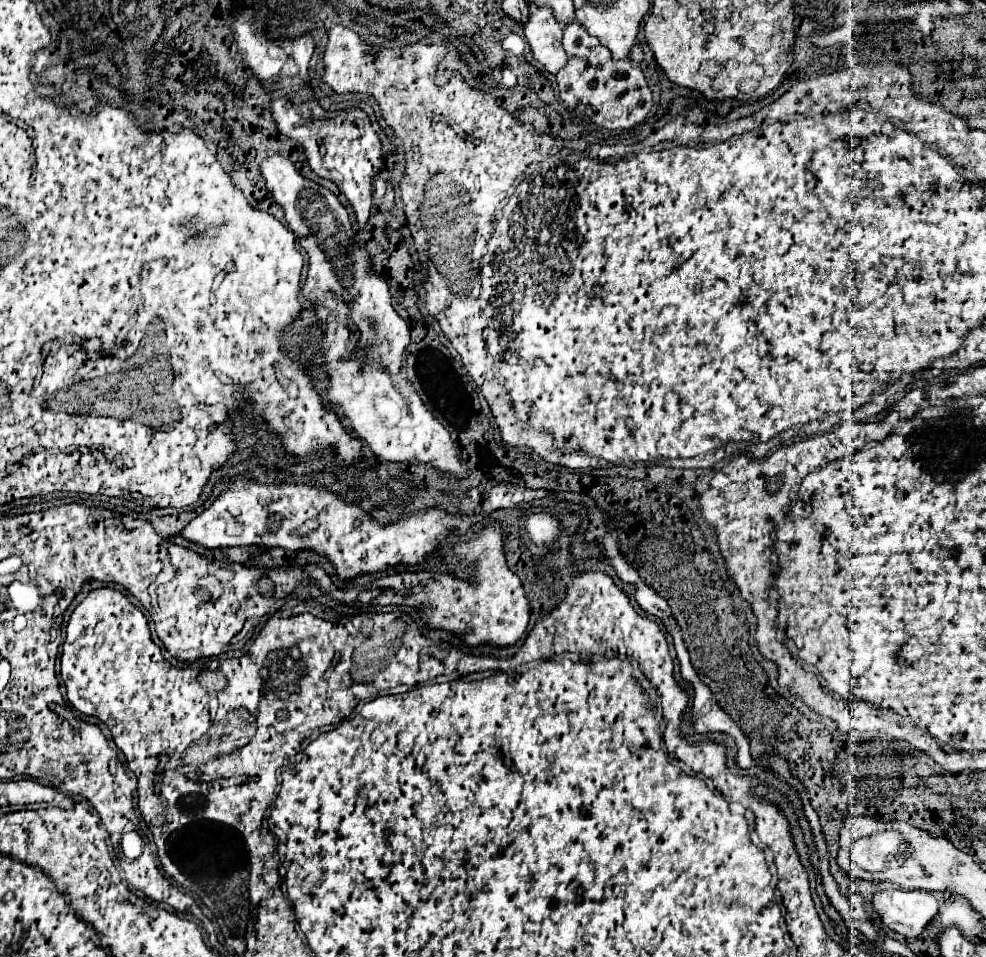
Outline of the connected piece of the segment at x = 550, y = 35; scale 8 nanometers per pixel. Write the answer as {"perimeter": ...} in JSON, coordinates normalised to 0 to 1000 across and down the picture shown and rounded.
{"perimeter":[[[535,3],[535,24],[529,24],[529,28],[542,62],[548,64],[554,74],[566,76],[574,68],[574,55],[570,51],[570,28],[564,24],[560,9]]]}

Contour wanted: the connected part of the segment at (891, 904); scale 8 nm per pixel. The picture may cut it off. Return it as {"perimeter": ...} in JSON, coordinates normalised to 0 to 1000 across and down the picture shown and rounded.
{"perimeter":[[[911,927],[890,931],[884,946],[897,960],[897,967],[921,981],[931,979],[951,954],[951,941],[941,931],[917,931]]]}

